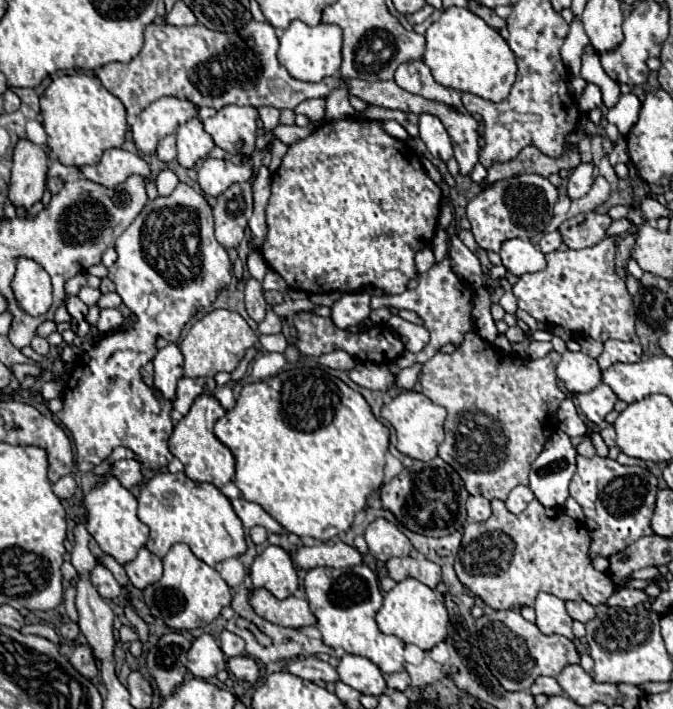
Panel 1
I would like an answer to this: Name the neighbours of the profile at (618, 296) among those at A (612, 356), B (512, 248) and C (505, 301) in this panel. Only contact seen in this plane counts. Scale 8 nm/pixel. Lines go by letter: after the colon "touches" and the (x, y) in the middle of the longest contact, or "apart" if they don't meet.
A: touches (617, 339)
B: touches (536, 271)
C: touches (514, 296)

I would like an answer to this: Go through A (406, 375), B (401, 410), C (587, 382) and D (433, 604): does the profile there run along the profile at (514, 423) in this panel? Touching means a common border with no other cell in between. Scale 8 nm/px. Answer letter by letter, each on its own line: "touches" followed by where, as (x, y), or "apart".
A: touches (419, 372)
B: touches (445, 417)
C: touches (556, 367)
D: apart

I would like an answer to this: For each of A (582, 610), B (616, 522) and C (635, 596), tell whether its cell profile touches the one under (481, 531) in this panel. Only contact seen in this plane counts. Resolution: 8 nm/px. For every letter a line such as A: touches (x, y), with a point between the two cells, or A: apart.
A: touches (581, 600)
B: touches (589, 546)
C: touches (610, 596)

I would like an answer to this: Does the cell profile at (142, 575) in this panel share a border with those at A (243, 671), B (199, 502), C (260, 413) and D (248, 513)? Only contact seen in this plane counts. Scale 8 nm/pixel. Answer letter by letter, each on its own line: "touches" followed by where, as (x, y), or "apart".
A: apart
B: touches (152, 552)
C: apart
D: apart

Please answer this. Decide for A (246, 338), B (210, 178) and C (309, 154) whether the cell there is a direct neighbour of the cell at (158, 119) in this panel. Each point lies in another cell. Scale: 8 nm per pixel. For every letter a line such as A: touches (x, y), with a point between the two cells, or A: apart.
A: apart
B: apart
C: apart

